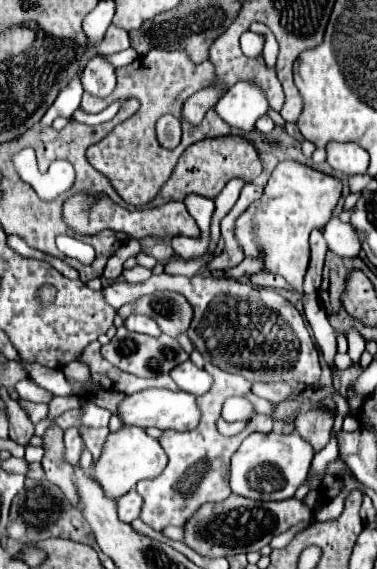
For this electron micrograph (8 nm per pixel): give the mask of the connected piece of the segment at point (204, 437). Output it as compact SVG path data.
M207 363L207 371L213 375L213 385L211 389L197 397L197 407L201 411L201 421L193 431L163 431L163 435L159 437L159 443L163 447L163 451L167 453L167 465L163 469L163 473L157 479L151 481L141 481L135 491L143 497L143 507L139 513L139 519L153 527L155 531L161 531L167 525L177 525L181 527L185 523L185 519L189 519L195 509L201 507L201 503L207 501L221 501L227 499L231 495L231 489L227 487L227 471L229 471L229 461L231 455L239 449L241 441L251 435L253 431L261 431L261 433L271 433L273 429L273 421L271 417L265 415L257 415L245 429L243 433L235 435L235 437L223 437L219 435L219 431L215 429L215 419L221 415L221 407L225 403L225 399L231 395L231 387L251 387L251 383L247 379L243 379L241 375L227 375L225 371L219 371L219 367Z

